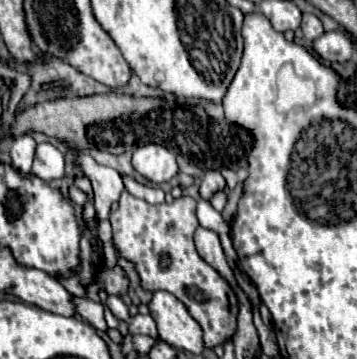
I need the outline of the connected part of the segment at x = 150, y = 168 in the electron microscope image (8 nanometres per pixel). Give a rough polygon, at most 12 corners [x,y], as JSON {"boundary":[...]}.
{"boundary":[[142,145],[132,167],[156,185],[174,179],[176,157],[166,147]]}

